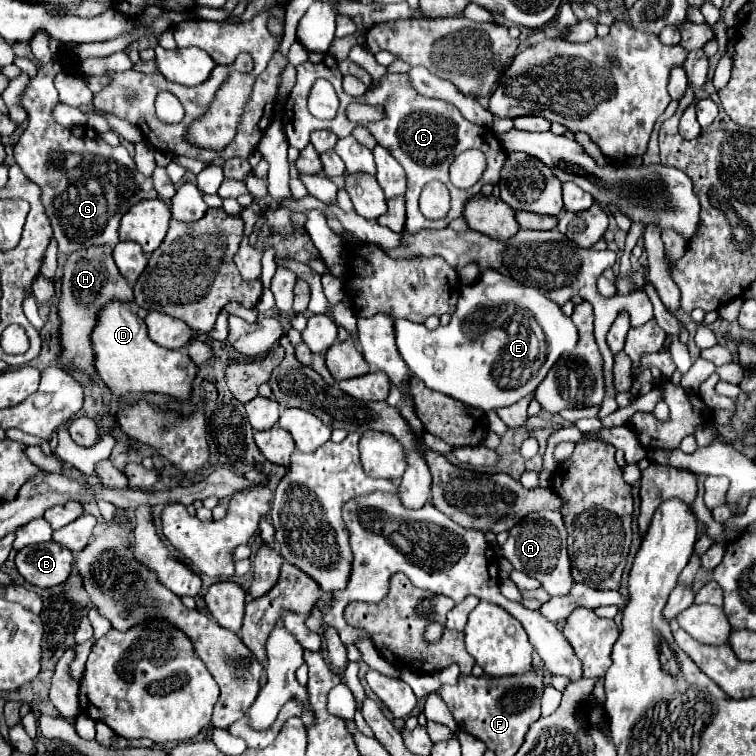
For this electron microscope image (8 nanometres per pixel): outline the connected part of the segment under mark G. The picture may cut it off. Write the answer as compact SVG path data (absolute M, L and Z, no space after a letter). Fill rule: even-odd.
M49 62L47 66L41 66L37 76L27 84L23 106L29 114L29 126L13 152L23 174L43 192L59 252L71 254L95 244L117 244L121 216L139 200L157 198L157 190L153 178L147 178L137 170L135 160L125 146L109 148L109 144L105 144L89 126L63 128L51 120L51 110L59 98L53 86L57 72L61 72L59 62Z

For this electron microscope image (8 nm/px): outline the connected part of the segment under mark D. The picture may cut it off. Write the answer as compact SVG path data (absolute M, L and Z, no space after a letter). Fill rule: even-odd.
M109 302L99 314L99 322L91 334L95 348L95 368L109 390L125 400L127 394L163 394L177 400L189 400L197 368L187 354L161 348L145 330L143 320L137 316L135 304Z

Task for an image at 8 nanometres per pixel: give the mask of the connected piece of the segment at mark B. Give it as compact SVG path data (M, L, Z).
M45 542L19 550L15 564L19 574L29 584L49 588L67 580L67 576L71 574L73 554L57 542Z

